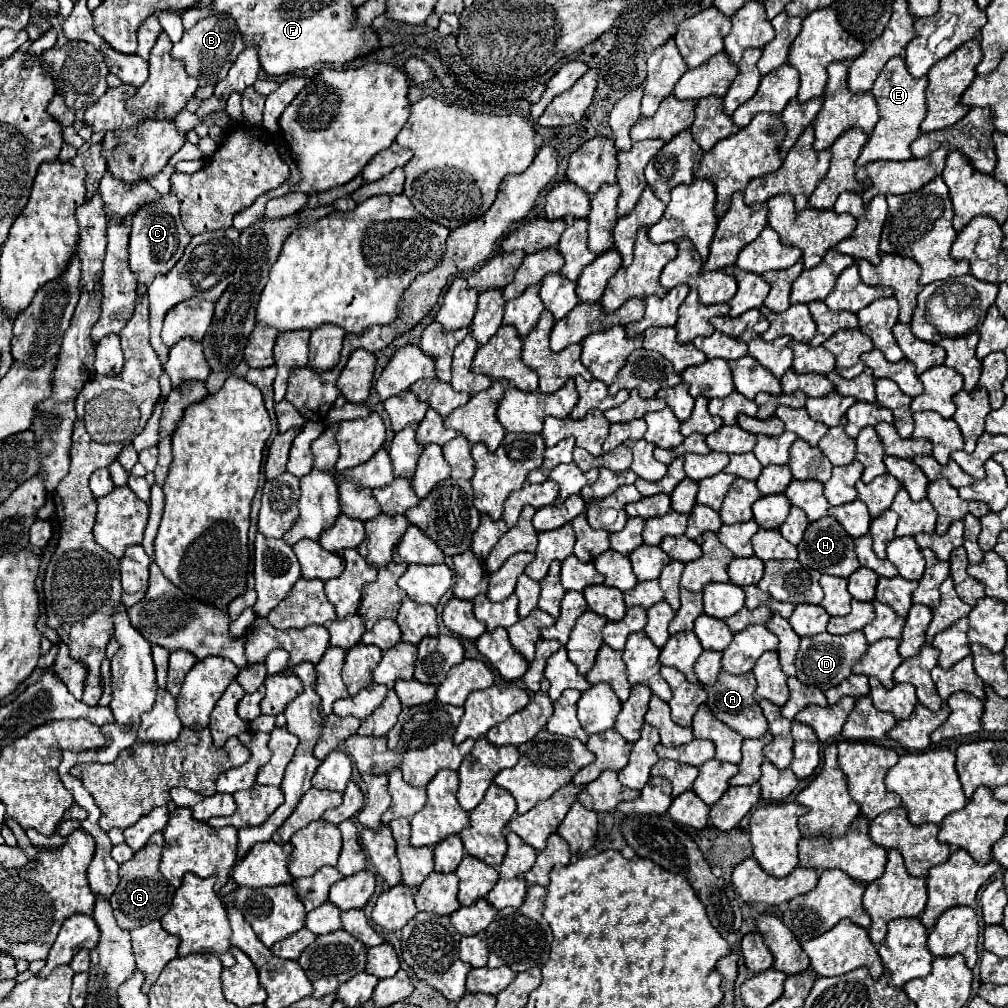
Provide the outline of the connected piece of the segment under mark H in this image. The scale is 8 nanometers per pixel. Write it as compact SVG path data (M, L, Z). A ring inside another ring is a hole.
M826 515L808 525L804 539L798 543L798 561L804 567L820 571L822 575L838 575L838 577L850 577L860 567L854 553L854 539L848 537L848 533L844 533L844 527L832 515Z

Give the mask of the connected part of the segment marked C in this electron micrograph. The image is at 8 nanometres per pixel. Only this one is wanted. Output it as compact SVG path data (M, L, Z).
M174 193L162 195L160 199L140 207L134 215L134 225L130 233L130 249L128 249L130 269L138 275L140 283L150 285L150 281L158 273L166 273L178 263L190 239L192 235L184 229L180 215L178 215L178 197Z

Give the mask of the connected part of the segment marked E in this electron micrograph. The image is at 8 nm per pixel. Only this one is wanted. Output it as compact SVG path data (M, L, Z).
M892 57L884 69L880 71L878 79L874 81L872 87L872 95L876 97L878 109L880 109L880 121L876 123L872 135L868 137L868 143L864 145L856 167L868 165L872 161L904 161L910 159L910 143L920 135L920 123L926 117L926 83L928 79L916 79L908 73L906 65L904 65L904 57Z

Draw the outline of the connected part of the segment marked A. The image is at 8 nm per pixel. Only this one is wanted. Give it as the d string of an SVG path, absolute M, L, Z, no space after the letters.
M726 671L720 673L718 681L714 685L702 685L704 691L708 693L706 705L712 711L716 719L732 727L736 733L740 733L744 739L758 739L768 731L766 717L762 715L760 705L754 701L754 691L756 691L756 679L752 673L748 675L730 675Z

